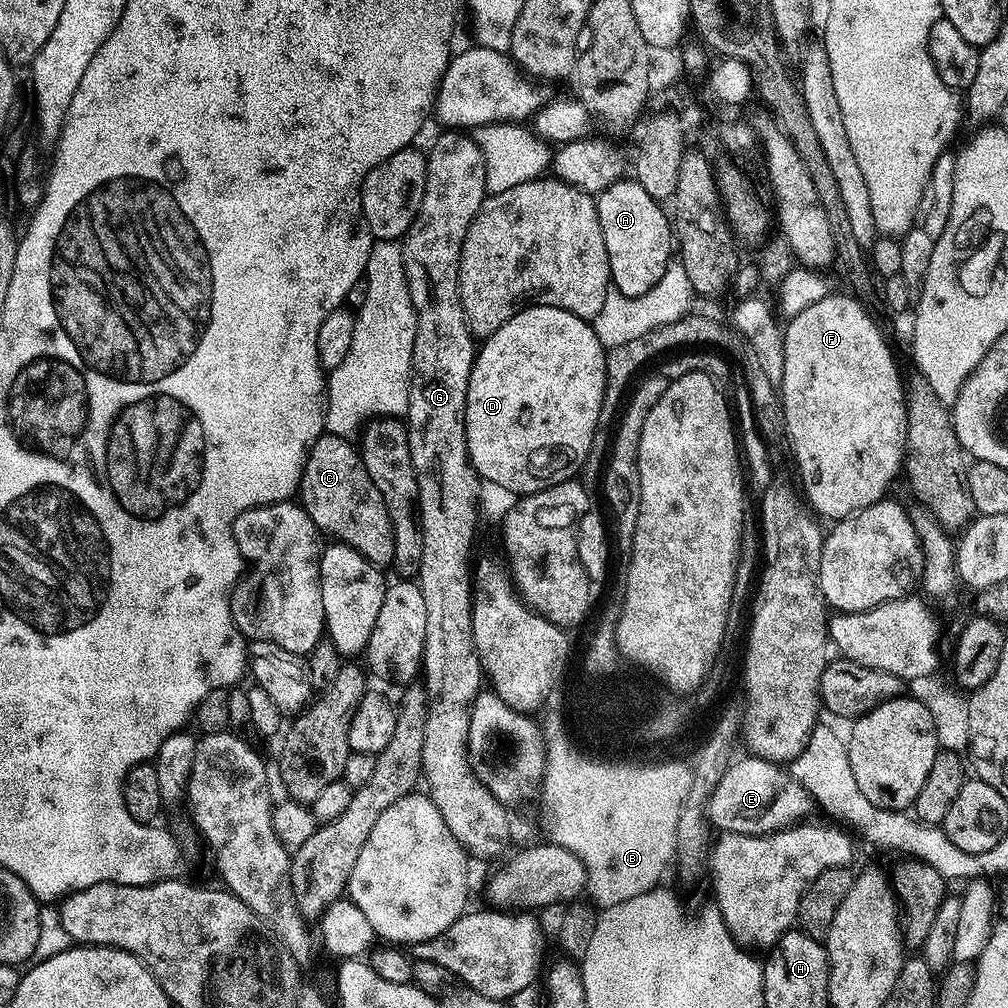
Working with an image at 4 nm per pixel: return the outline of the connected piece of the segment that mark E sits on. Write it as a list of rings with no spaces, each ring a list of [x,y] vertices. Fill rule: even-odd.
[[[749,755],[747,759],[738,762],[736,760],[724,769],[712,797],[706,803],[706,815],[713,829],[723,830],[725,833],[740,832],[743,836],[767,836],[799,825],[807,817],[804,815],[814,808],[812,795],[796,781],[796,777],[787,767],[771,760],[762,760],[758,756]]]

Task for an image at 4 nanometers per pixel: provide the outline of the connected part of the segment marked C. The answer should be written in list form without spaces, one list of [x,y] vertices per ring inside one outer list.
[[[319,436],[308,450],[298,489],[299,503],[325,537],[358,550],[374,565],[391,565],[394,530],[386,502],[366,470],[360,449],[346,436]]]

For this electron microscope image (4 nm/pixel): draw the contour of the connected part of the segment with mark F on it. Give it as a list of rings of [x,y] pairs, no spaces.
[[[829,294],[822,298],[822,302],[814,302],[814,306],[809,306],[802,310],[802,314],[791,317],[787,321],[784,333],[784,380],[778,386],[779,395],[782,397],[785,414],[785,426],[788,429],[790,441],[790,452],[796,455],[796,464],[800,467],[800,480],[804,483],[803,495],[808,495],[807,503],[811,511],[817,517],[829,516],[829,521],[835,522],[853,516],[855,512],[860,512],[863,508],[868,508],[871,504],[876,504],[889,495],[888,487],[892,484],[892,479],[898,477],[902,472],[902,465],[905,461],[905,444],[907,442],[907,406],[904,401],[905,381],[900,378],[900,372],[896,369],[896,360],[892,357],[892,352],[888,349],[888,344],[884,341],[884,336],[880,333],[880,328],[868,317],[869,309],[852,294],[847,296],[835,296]]]

